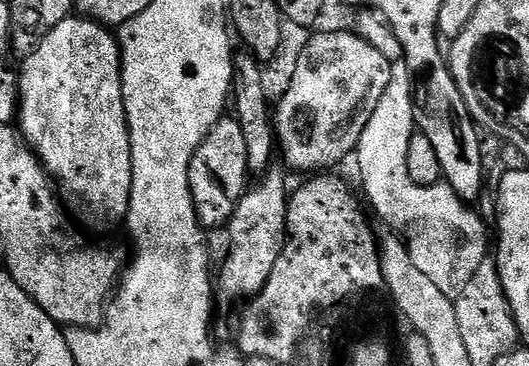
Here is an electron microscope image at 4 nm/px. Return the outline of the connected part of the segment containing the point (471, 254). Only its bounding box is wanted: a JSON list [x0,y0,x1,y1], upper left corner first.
[356,61,487,296]

